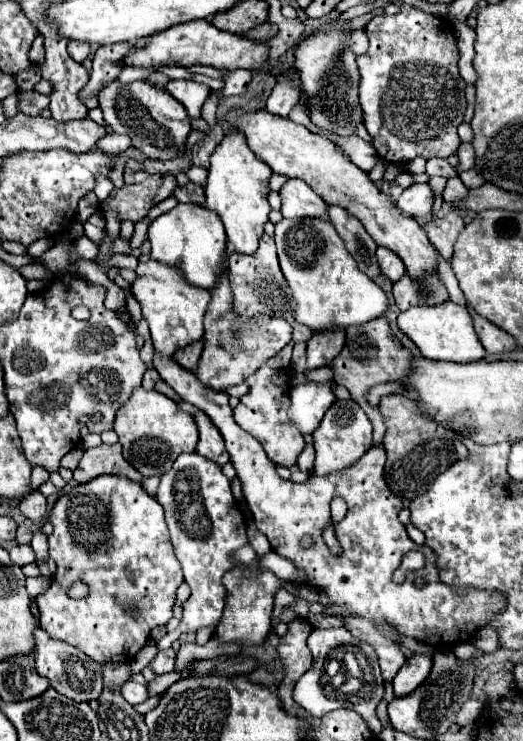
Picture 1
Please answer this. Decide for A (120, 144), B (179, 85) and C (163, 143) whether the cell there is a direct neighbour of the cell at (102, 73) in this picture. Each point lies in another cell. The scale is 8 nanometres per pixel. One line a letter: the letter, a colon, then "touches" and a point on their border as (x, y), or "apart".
A: apart
B: apart
C: touches (104, 86)

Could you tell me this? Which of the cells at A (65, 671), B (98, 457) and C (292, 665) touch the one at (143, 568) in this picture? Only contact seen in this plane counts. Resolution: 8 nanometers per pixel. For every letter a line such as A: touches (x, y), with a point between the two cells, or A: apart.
A: touches (69, 644)
B: touches (111, 474)
C: apart

